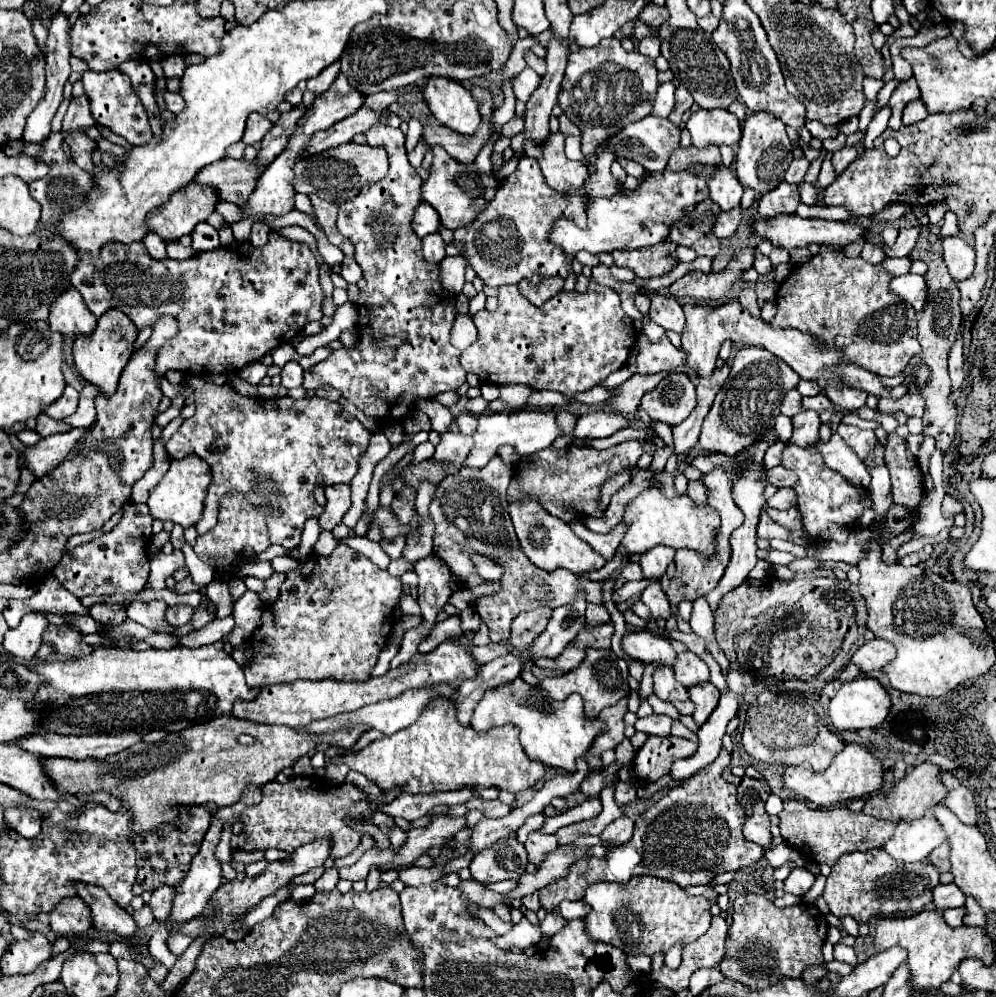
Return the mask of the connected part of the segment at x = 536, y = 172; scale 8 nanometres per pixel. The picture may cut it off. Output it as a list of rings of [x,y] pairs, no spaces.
[[[524,155],[518,169],[498,183],[496,197],[472,223],[468,223],[468,227],[456,229],[454,239],[466,245],[470,267],[490,287],[512,285],[522,279],[540,283],[544,277],[552,275],[566,277],[572,269],[572,259],[568,259],[558,247],[552,247],[548,231],[558,217],[570,217],[580,227],[586,227],[586,199],[584,189],[558,193],[548,187],[536,159]]]

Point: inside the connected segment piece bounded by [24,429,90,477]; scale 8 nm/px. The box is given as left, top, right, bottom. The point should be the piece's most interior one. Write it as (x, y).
(50, 452)

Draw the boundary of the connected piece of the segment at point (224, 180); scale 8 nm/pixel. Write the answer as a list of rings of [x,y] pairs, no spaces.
[[[222,159],[216,161],[202,171],[198,171],[194,183],[214,187],[220,201],[230,201],[236,205],[244,205],[250,191],[256,187],[260,173],[254,167],[254,161],[246,159]]]

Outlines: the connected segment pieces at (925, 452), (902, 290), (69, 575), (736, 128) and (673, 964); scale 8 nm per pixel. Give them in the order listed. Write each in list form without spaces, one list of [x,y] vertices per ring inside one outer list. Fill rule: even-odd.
[[[924,437],[922,445],[920,445],[920,467],[922,467],[924,475],[928,475],[928,459],[930,459],[930,455],[932,455],[934,449],[936,449],[936,443],[932,439]]]
[[[900,275],[894,277],[890,283],[890,291],[894,295],[900,295],[900,299],[904,299],[906,303],[910,303],[914,307],[916,313],[922,313],[924,301],[926,301],[926,281],[924,275]]]
[[[126,503],[122,521],[108,535],[95,539],[92,543],[79,545],[72,549],[72,553],[66,553],[52,573],[76,597],[142,591],[150,573],[150,558],[146,545],[152,537],[152,521],[154,519],[146,505]]]
[[[726,109],[694,111],[686,121],[686,129],[692,135],[692,145],[700,149],[708,145],[734,147],[740,141],[740,121]]]
[[[675,945],[665,954],[664,965],[670,969],[676,969],[679,967],[682,961],[683,947],[681,945]]]

